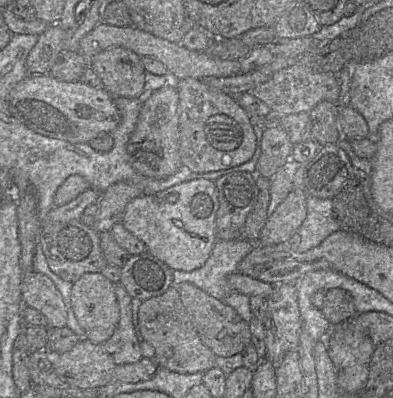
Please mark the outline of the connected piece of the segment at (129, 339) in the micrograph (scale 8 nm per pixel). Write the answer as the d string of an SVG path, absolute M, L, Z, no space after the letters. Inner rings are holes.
M120 282L114 284L119 307L119 320L111 337L101 344L102 349L116 365L135 363L141 360L141 349L132 322L132 297Z

